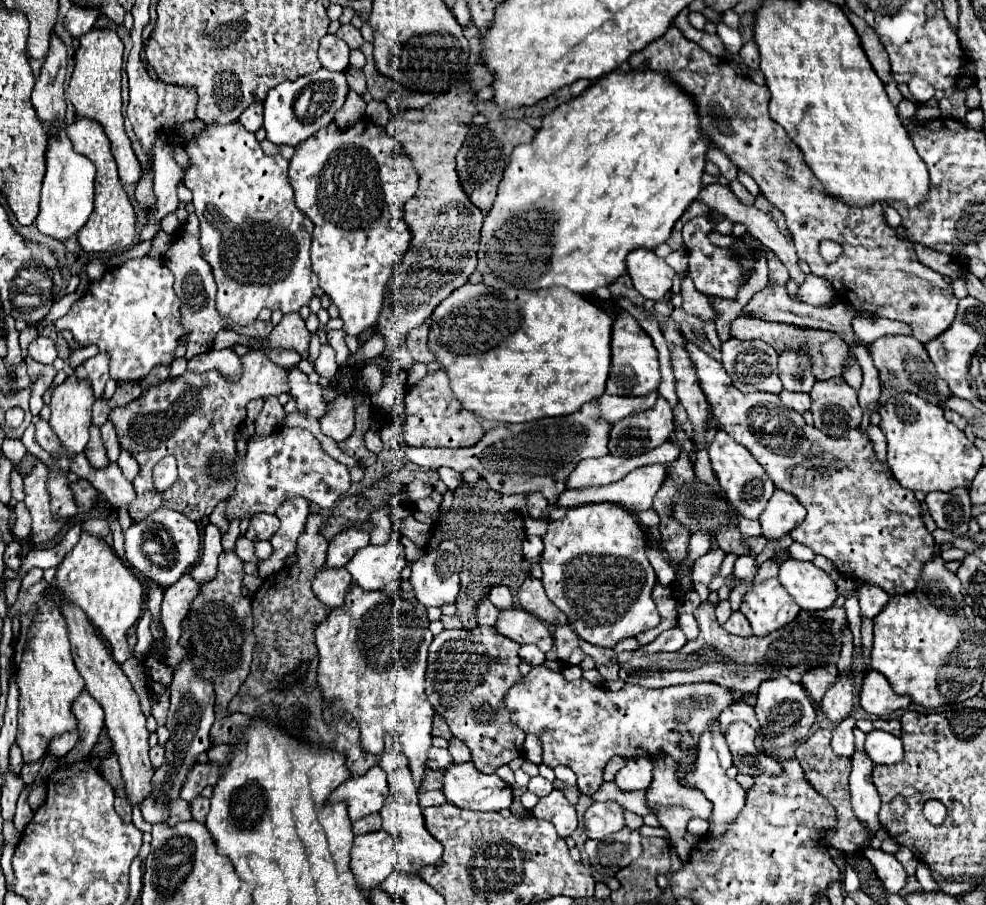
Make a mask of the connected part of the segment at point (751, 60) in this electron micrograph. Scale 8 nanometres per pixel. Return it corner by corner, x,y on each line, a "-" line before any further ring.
755,40
745,42
743,48
739,50
739,56
741,56
743,64
749,66
749,70
757,70
759,68
759,48
757,48

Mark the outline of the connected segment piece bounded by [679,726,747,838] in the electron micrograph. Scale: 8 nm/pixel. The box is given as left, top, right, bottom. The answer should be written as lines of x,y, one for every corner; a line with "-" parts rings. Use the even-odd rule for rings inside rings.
713,726
713,730
707,730
703,736
701,736
701,754
693,766
691,772
687,772
679,784
681,786
692,787
701,790
711,802
713,802
713,816
709,820
709,838
719,838
727,832
727,828
731,826
733,818
737,818
737,814
743,810
745,806
745,790
735,782
735,780
729,780
725,776
725,770
729,769
733,765
731,752
727,748
727,742
725,742
725,736
717,730
717,726

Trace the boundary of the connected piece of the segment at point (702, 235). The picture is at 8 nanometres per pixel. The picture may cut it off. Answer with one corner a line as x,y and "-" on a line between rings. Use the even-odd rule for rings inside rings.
697,216
683,226
683,240
687,246
689,256
689,276
697,284
705,296
719,296
719,298
735,298
737,290
743,284
743,266
739,266
737,258
727,252
725,248
717,248
707,240
707,234
713,230
713,222
707,216

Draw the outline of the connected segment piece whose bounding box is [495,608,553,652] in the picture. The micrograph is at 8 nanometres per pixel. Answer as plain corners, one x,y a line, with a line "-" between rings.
519,608
501,610
501,620
497,620
495,628
505,638
511,638
519,644
535,644
543,652
549,652
553,646
553,636
549,628
541,624
539,618

